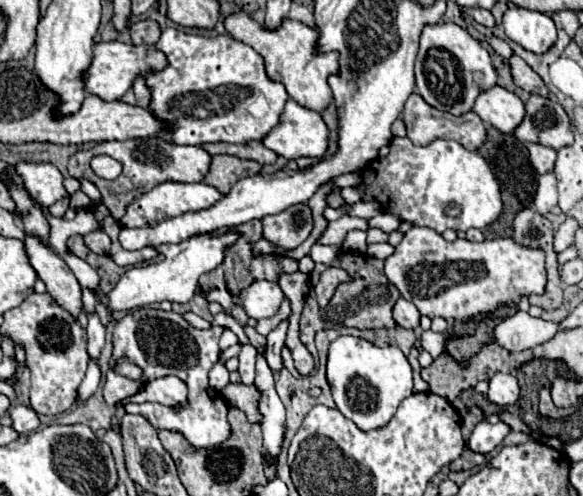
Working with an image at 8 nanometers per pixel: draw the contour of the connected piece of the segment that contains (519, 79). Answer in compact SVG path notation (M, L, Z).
M512 55L510 57L510 67L512 67L512 77L514 77L514 83L518 87L522 87L524 91L528 93L534 93L534 95L540 95L540 97L552 97L548 87L544 85L544 81L540 79L538 73L534 73L526 61L522 61L518 55Z

